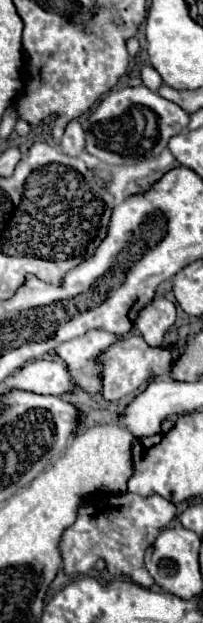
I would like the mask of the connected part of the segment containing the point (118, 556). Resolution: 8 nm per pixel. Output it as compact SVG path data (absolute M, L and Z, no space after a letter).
M134 493L124 495L98 495L88 499L78 519L62 535L62 559L66 573L86 575L98 559L104 559L108 573L112 577L126 575L142 587L154 587L150 573L144 569L144 551L154 543L158 533L176 517L174 503L166 501L160 495L140 497Z

